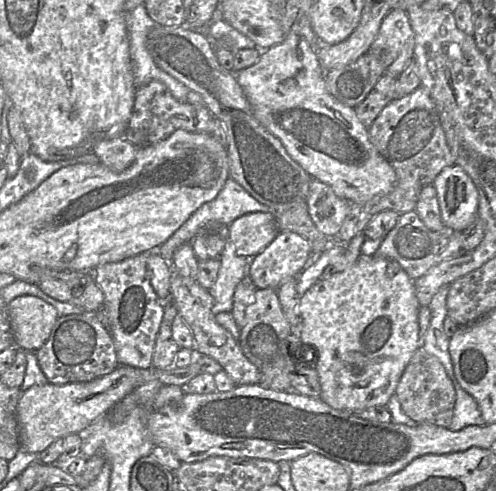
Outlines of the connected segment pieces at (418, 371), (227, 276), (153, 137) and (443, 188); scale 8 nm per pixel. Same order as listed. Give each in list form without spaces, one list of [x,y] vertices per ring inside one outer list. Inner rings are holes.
[[[419,347],[411,357],[394,395],[398,398],[404,413],[418,423],[448,427],[452,421],[456,402],[454,385],[439,359],[423,347]]]
[[[228,239],[220,259],[220,269],[214,285],[208,290],[214,298],[213,314],[231,312],[236,286],[247,274],[251,257],[239,256]]]
[[[154,80],[137,89],[124,139],[137,148],[142,148],[164,140],[177,130],[211,134],[212,118],[214,117],[205,105],[179,101],[164,83]]]
[[[457,165],[444,168],[433,180],[445,227],[467,229],[477,218],[479,194],[471,177]]]

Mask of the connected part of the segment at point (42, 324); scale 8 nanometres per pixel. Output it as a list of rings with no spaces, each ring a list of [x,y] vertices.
[[[23,295],[7,304],[15,345],[35,352],[50,336],[59,317],[57,310],[41,298]]]

